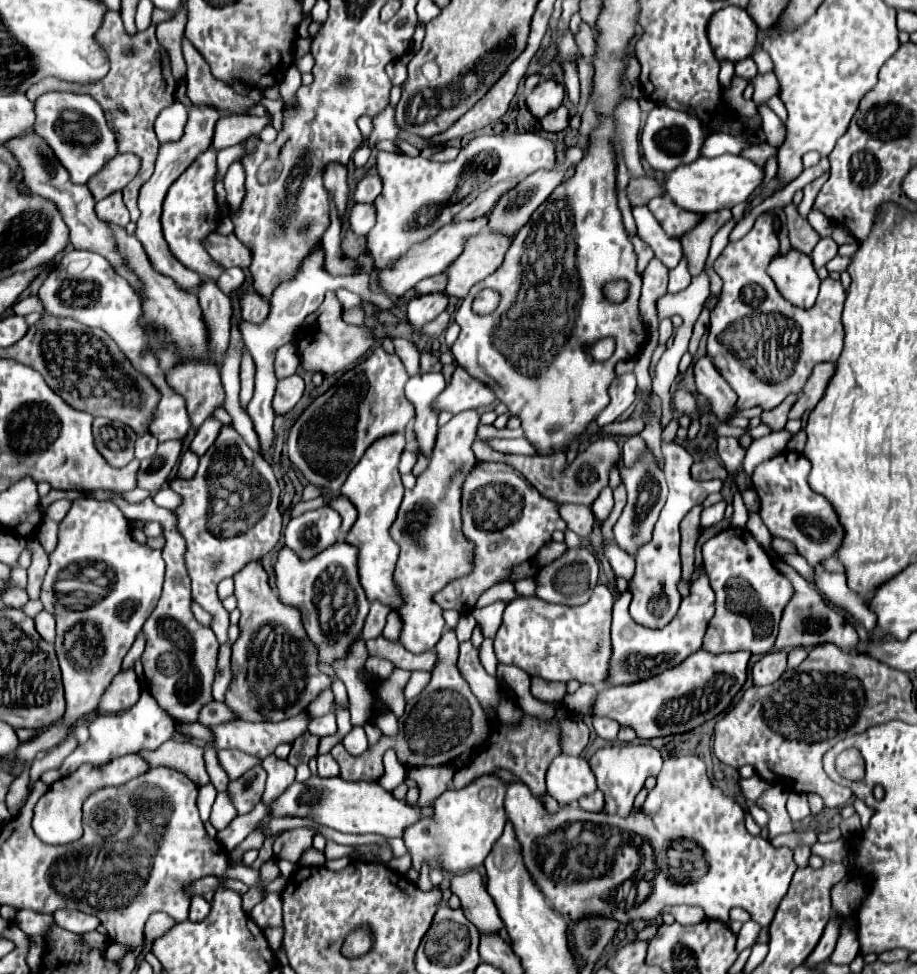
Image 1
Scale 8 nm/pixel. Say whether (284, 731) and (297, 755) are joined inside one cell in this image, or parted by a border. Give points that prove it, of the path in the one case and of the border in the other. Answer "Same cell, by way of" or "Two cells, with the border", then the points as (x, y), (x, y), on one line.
Two cells, with the border (292, 744), (299, 736), (301, 736), (301, 734), (304, 734), (306, 731), (308, 731)

